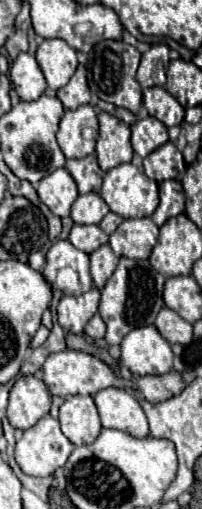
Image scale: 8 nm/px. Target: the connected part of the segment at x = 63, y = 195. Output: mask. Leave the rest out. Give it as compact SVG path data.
M56 169L48 177L44 177L36 191L40 201L58 217L68 217L70 207L78 197L76 183L66 169Z

